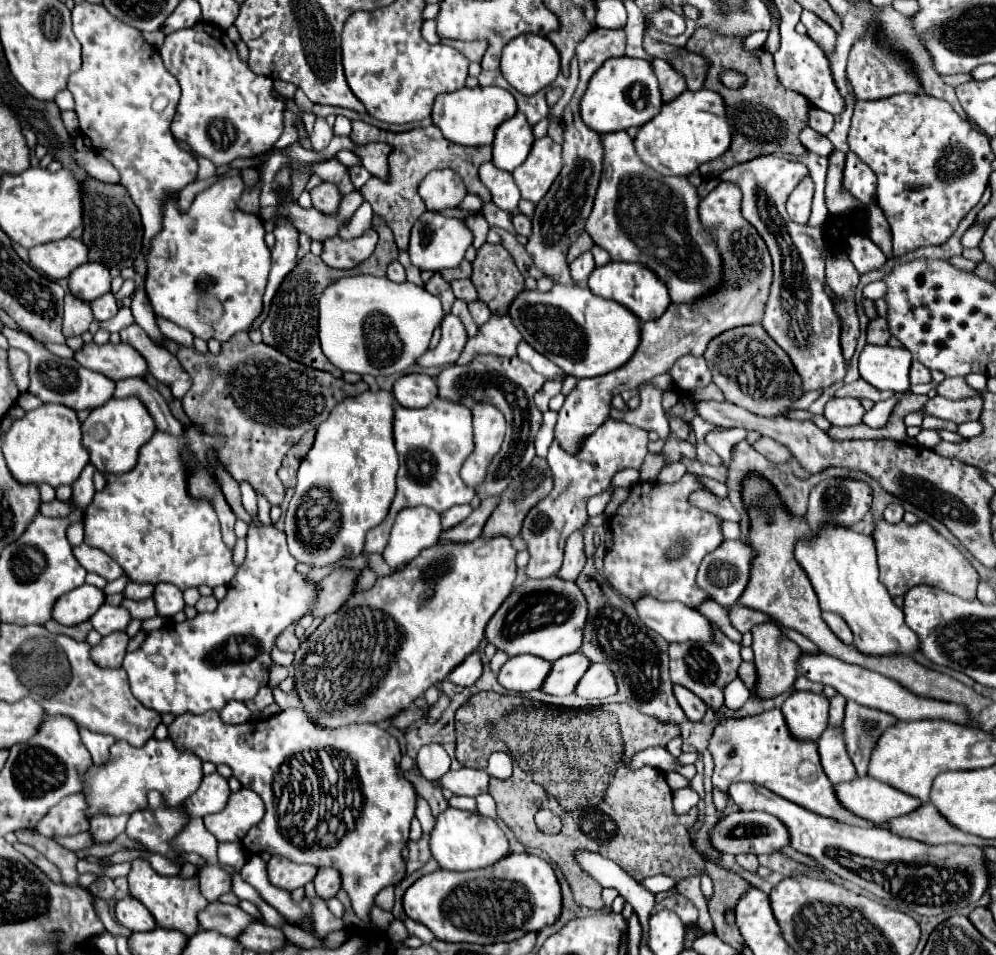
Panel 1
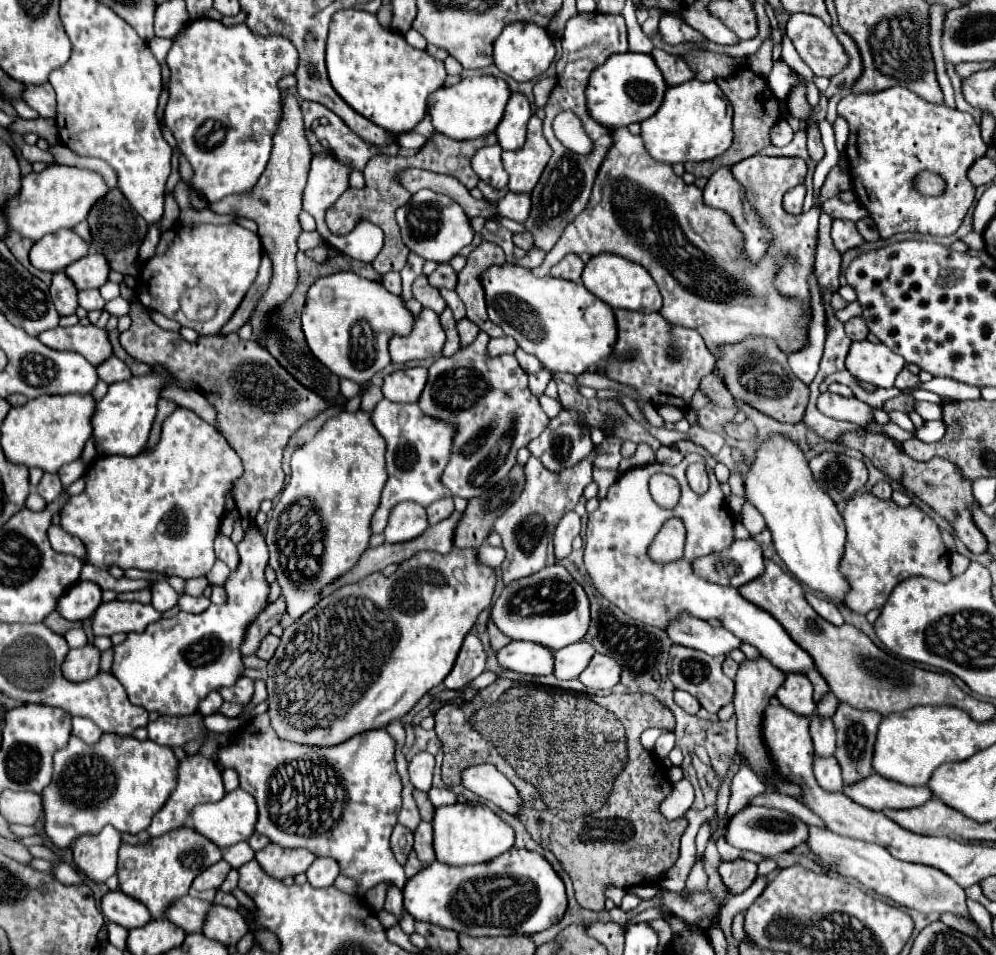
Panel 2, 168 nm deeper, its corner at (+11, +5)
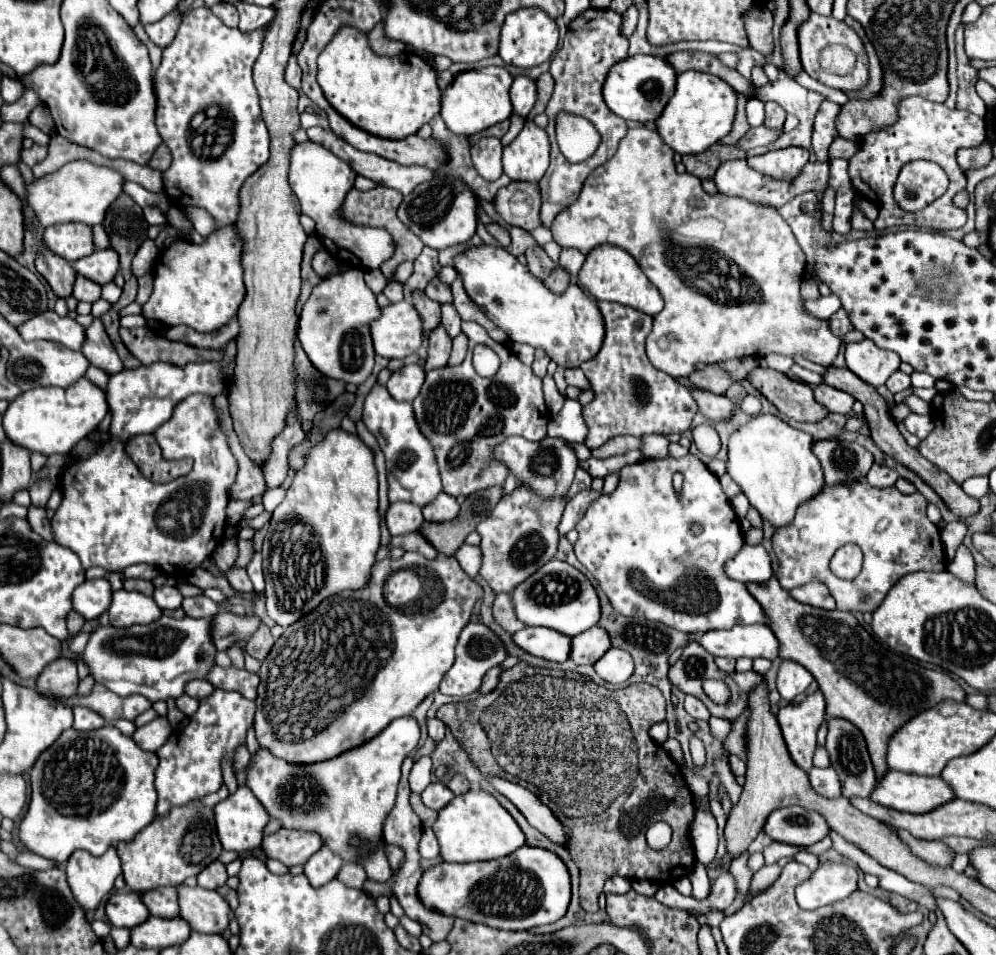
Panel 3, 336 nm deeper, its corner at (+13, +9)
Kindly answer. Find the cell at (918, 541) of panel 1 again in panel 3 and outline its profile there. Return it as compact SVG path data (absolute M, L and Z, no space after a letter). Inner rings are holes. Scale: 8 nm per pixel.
M856 481L852 485L826 485L814 499L800 505L792 525L788 525L784 529L776 529L776 533L772 537L774 551L780 561L780 571L776 573L780 585L790 591L790 589L806 585L810 581L822 581L830 589L830 593L836 601L836 607L840 611L852 611L852 613L854 611L860 611L860 613L876 611L880 607L880 603L884 601L886 593L890 591L890 587L900 577L914 573L914 571L944 571L948 565L944 545L940 539L940 529L926 517L926 505L928 503L920 493L902 495L896 487L876 489L862 481ZM846 543L858 545L864 553L862 571L852 581L838 579L836 575L832 575L832 571L828 567L834 551Z

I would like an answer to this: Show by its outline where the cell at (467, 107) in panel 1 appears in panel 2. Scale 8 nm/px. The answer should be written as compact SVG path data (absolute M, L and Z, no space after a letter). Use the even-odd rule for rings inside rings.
M474 75L464 77L458 85L440 87L428 99L428 113L436 131L452 137L452 139L476 139L488 135L500 123L506 103L510 99L510 89L504 79L492 75Z

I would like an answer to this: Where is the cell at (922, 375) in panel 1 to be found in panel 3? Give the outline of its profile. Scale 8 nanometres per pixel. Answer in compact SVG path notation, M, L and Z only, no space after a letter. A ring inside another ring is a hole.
M896 371L888 381L886 381L886 387L892 391L892 393L898 393L898 391L904 391L910 387L910 375L902 373L902 371Z

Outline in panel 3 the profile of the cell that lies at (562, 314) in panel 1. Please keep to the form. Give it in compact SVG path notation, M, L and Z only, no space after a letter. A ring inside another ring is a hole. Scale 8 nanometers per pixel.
M492 245L468 249L454 259L454 267L460 271L470 299L510 337L510 341L544 349L558 367L578 367L602 347L602 313L598 313L596 301L592 301L576 281L572 281L564 293L552 293L546 289L544 281L534 277L514 255Z

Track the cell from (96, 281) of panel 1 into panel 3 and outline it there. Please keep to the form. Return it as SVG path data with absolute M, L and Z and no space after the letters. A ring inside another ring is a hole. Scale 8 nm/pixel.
M96 249L92 255L72 263L74 271L94 283L110 283L118 273L118 255L114 249Z

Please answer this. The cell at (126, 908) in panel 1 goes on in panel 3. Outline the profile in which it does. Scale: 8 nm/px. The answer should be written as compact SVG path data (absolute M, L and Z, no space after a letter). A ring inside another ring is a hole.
M112 893L106 903L106 915L114 927L126 929L136 927L150 917L138 893Z

